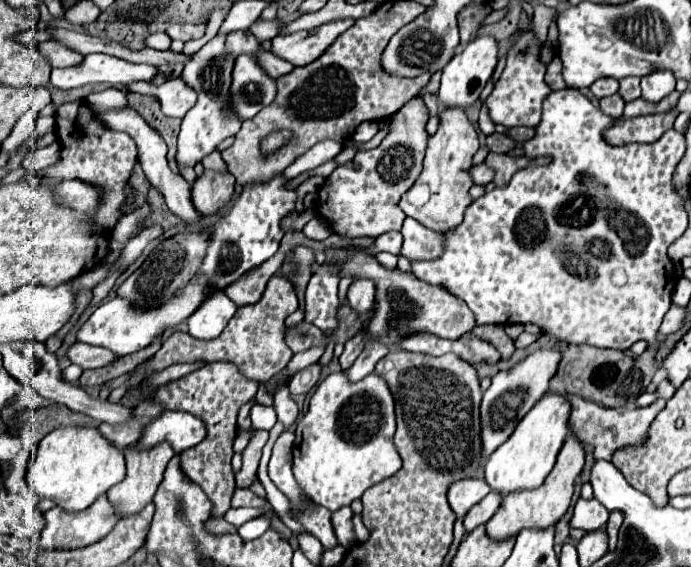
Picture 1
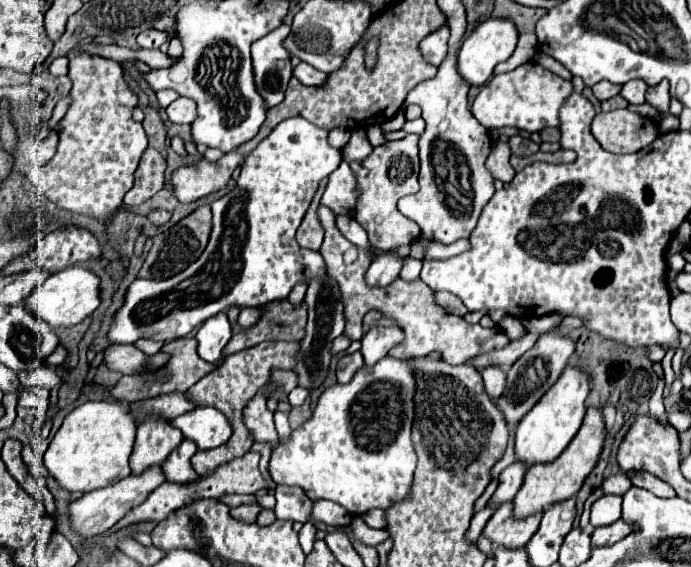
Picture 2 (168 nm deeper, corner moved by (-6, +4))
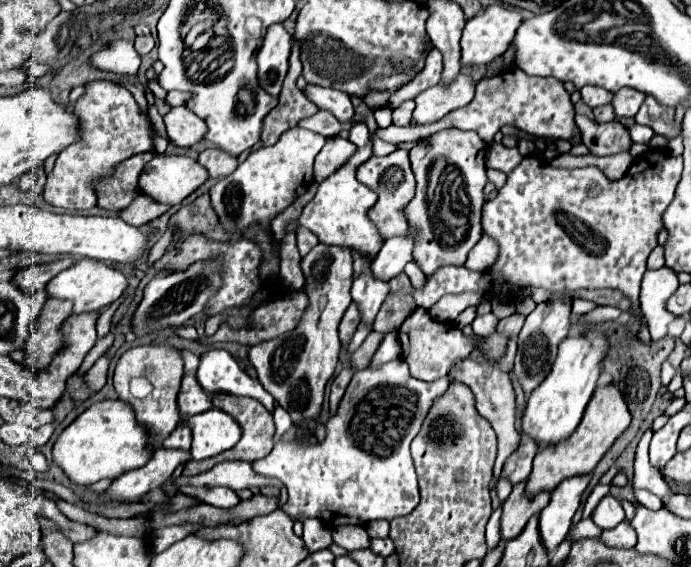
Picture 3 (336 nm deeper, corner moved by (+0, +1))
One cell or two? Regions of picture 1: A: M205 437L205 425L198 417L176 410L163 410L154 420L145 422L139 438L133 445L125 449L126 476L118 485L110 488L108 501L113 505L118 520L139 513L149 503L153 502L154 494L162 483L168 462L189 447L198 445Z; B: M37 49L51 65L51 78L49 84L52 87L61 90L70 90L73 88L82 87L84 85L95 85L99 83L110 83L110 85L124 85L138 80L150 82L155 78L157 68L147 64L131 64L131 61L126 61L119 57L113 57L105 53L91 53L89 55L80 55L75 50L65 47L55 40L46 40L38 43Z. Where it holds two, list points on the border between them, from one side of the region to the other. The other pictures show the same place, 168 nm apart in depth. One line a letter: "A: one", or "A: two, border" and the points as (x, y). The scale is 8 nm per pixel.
A: two, border (130, 447), (136, 451), (138, 449), (151, 448), (164, 441), (175, 453)
B: two, border (83, 56), (76, 64), (51, 68)

